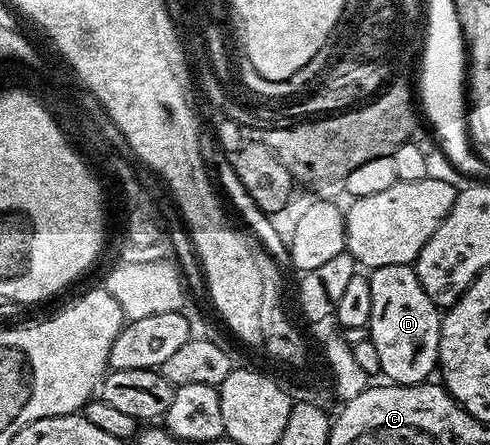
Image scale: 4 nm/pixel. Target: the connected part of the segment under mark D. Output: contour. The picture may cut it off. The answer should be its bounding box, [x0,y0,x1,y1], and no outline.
[368,264,442,386]

